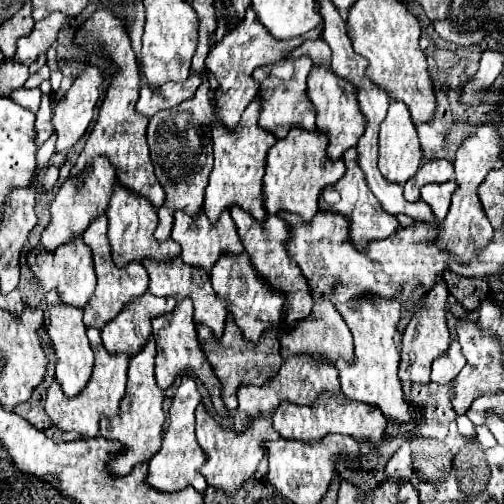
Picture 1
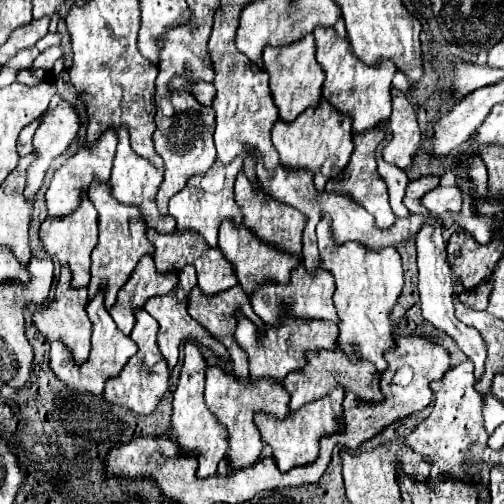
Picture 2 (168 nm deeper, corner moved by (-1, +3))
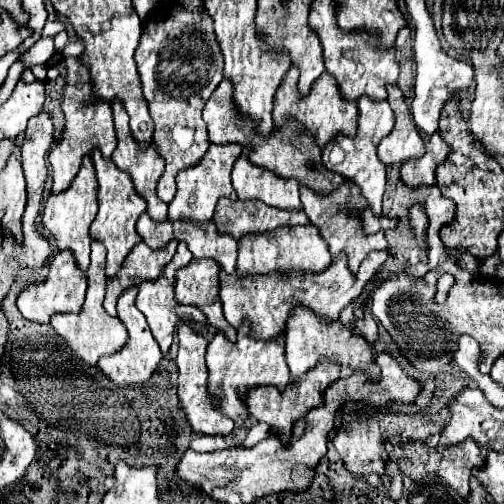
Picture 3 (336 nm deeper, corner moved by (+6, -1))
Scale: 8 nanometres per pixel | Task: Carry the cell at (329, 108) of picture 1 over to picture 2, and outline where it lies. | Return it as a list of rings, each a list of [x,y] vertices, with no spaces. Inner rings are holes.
[[[316,28],[314,30],[316,40],[316,60],[324,70],[324,84],[322,84],[322,98],[332,104],[340,114],[348,116],[352,120],[352,132],[360,134],[370,128],[374,128],[378,122],[386,120],[392,112],[390,102],[390,84],[394,78],[396,68],[386,60],[378,68],[364,64],[358,60],[346,38],[340,38],[334,28]]]

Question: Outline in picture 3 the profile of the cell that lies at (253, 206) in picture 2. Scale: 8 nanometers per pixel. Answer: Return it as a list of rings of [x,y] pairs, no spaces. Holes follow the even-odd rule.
[[[243,148],[243,156],[233,166],[233,188],[241,200],[261,200],[275,208],[301,208],[297,180],[281,180],[281,176],[253,166],[249,160],[249,148]]]

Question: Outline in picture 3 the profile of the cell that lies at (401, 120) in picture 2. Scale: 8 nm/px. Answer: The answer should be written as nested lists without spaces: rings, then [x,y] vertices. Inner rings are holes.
[[[391,84],[387,88],[387,102],[395,112],[395,126],[389,136],[385,136],[377,146],[377,156],[383,164],[401,164],[413,158],[421,158],[425,154],[423,138],[411,118],[411,110],[405,102],[403,92]]]

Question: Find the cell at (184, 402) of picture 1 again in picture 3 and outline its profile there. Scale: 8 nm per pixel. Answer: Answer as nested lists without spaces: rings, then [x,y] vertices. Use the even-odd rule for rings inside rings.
[[[181,324],[177,330],[179,336],[179,356],[177,356],[177,366],[179,366],[179,400],[187,412],[187,418],[193,426],[195,432],[201,434],[229,434],[233,430],[233,420],[229,420],[229,416],[225,416],[219,408],[215,408],[213,398],[209,396],[209,384],[207,384],[207,368],[205,368],[205,348],[207,348],[207,340],[197,334],[191,326]]]

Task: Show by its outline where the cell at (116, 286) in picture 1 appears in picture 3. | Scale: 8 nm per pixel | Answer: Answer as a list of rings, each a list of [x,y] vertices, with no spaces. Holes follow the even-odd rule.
[[[97,148],[91,152],[91,158],[95,164],[97,182],[99,182],[99,212],[91,224],[91,238],[105,244],[105,248],[107,248],[107,274],[113,276],[121,268],[121,264],[125,262],[131,248],[137,242],[141,242],[141,236],[135,230],[135,222],[145,212],[147,204],[145,204],[145,200],[141,200],[141,196],[137,196],[137,192],[133,188],[133,180],[129,180],[127,172],[119,172],[119,168],[111,160],[105,160],[101,156],[101,152],[97,152]]]

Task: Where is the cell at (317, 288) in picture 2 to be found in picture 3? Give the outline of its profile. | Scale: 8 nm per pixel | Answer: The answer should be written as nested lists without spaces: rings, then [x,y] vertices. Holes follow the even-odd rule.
[[[313,224],[297,226],[297,228],[277,228],[277,232],[267,232],[261,236],[245,236],[239,244],[239,258],[237,258],[237,272],[243,274],[267,274],[273,270],[289,272],[289,270],[309,270],[321,272],[331,264],[329,246],[313,228]]]

